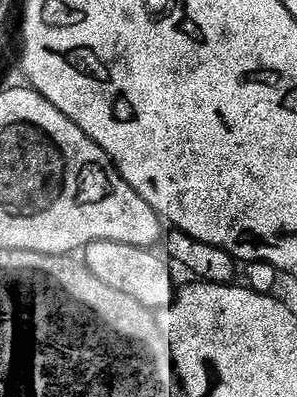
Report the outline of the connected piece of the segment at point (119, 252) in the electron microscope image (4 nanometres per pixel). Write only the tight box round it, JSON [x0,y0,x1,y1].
[85,241,177,311]

